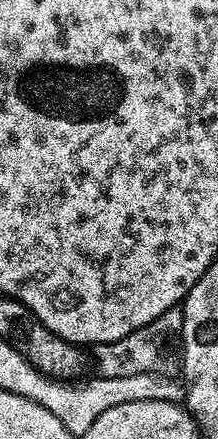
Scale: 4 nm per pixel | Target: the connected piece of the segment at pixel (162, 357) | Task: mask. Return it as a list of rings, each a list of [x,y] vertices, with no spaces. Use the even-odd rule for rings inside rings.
[[[182,306],[169,308],[151,324],[130,332],[113,343],[94,346],[96,374],[103,378],[125,378],[126,376],[160,373],[162,377],[178,378],[182,374],[182,350],[178,337],[184,329]]]

